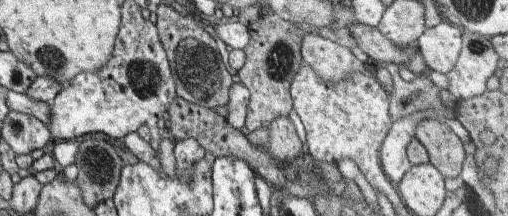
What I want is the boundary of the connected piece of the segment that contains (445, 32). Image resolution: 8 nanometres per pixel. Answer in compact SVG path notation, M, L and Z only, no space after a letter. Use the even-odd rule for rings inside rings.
M444 19L440 24L427 28L418 38L418 55L432 70L450 72L462 52L464 29Z

